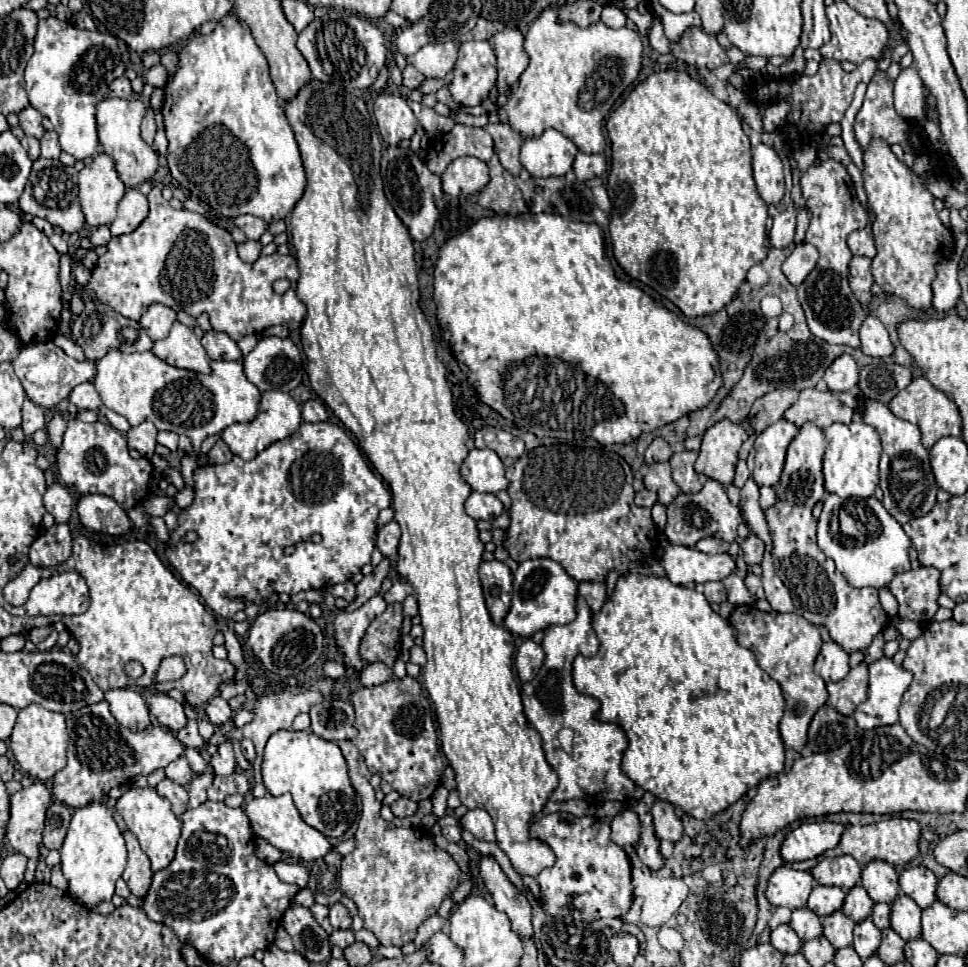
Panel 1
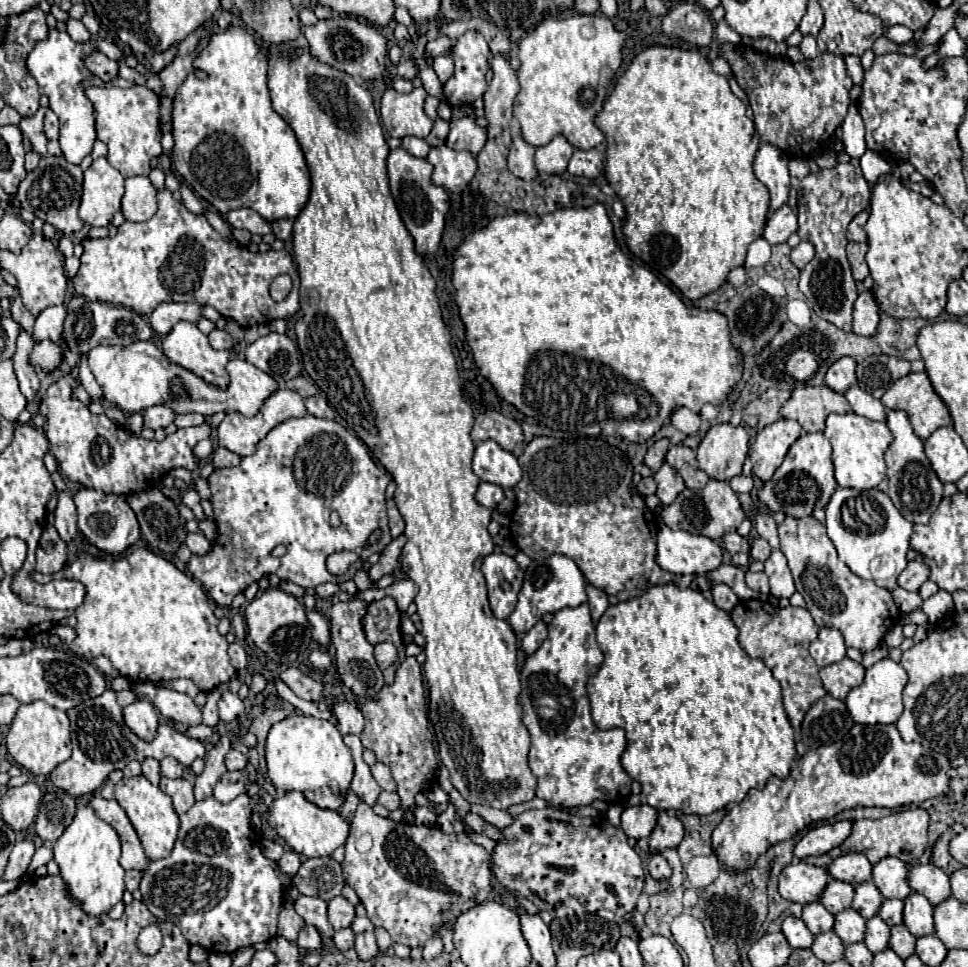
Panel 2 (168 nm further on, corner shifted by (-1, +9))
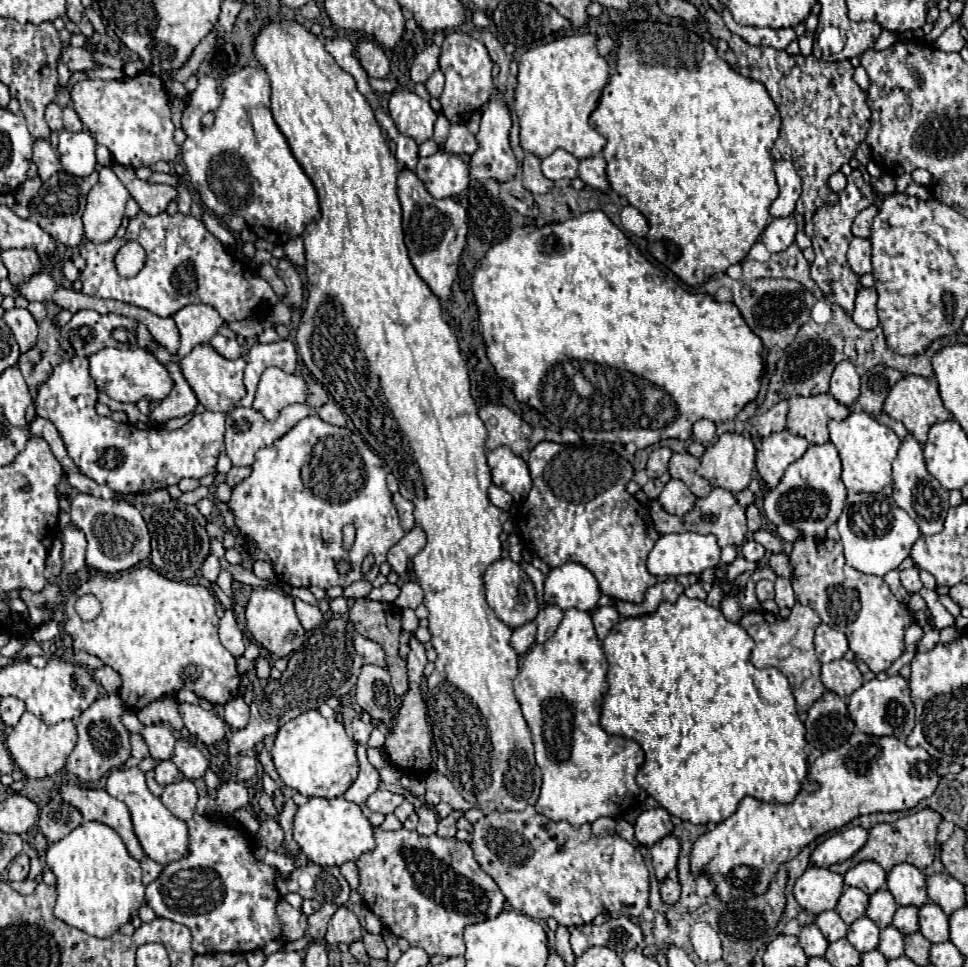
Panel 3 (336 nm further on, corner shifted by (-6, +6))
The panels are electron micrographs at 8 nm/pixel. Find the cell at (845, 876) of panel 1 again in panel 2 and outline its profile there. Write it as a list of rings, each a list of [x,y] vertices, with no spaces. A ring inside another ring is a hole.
[[[844,853],[828,865],[828,873],[834,879],[858,885],[872,877],[872,865],[862,853]]]

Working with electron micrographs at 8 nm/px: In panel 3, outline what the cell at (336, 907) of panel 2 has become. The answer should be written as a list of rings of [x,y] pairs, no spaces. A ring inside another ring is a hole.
[[[341,906],[329,920],[327,934],[325,934],[327,944],[341,944],[341,942],[353,944],[361,938],[363,938],[363,928],[359,924],[359,918],[351,910]]]

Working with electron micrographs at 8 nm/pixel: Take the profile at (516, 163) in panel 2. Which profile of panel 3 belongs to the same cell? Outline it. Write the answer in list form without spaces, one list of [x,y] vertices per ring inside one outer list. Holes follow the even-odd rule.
[[[525,154],[523,160],[523,186],[533,192],[533,194],[547,194],[555,182],[545,178],[541,172],[541,158],[533,156],[533,154]]]

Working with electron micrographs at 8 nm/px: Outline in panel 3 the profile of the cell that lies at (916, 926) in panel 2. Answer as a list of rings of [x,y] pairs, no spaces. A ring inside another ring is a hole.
[[[933,902],[919,908],[919,932],[933,944],[949,940],[949,916]]]

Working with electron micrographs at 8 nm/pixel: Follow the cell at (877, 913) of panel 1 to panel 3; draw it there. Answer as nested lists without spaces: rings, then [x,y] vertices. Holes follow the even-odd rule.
[[[899,906],[893,916],[893,926],[903,934],[915,934],[919,932],[919,910],[915,906]]]

